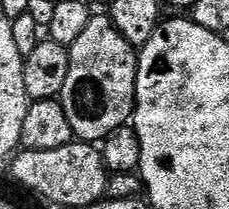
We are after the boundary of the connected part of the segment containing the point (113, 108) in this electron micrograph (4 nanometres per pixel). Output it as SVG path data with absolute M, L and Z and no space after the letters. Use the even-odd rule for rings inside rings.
M91 16L88 27L80 34L76 43L68 46L70 62L68 63L68 79L64 79L61 103L64 115L68 115L68 123L72 123L75 138L91 143L105 142L106 138L113 137L117 129L123 128L134 116L134 96L136 95L136 75L138 74L138 53L135 46L129 45L116 31L109 16Z

